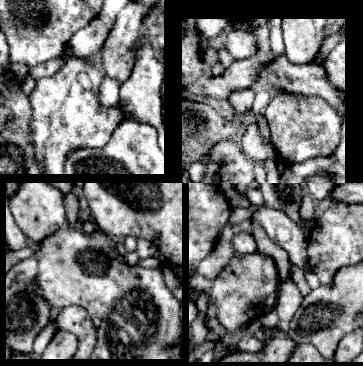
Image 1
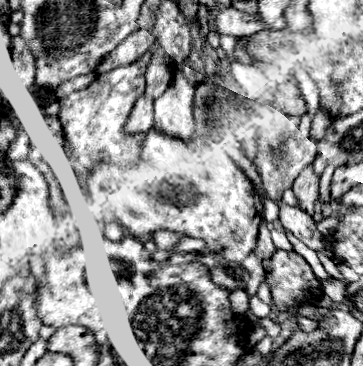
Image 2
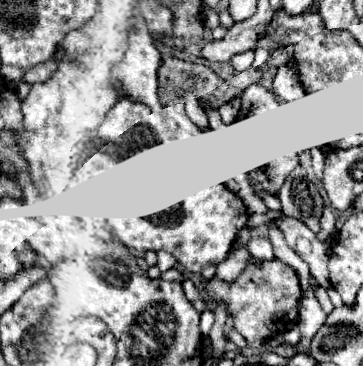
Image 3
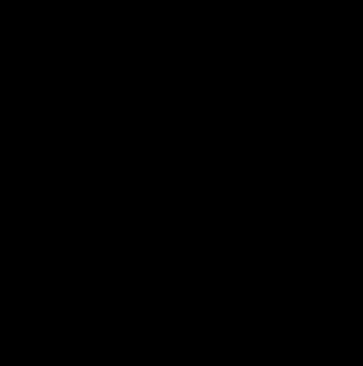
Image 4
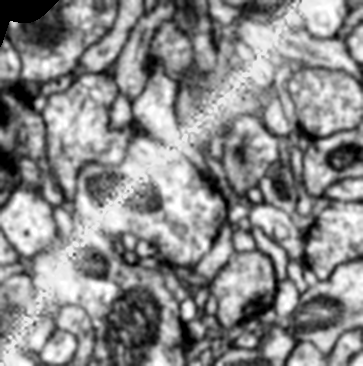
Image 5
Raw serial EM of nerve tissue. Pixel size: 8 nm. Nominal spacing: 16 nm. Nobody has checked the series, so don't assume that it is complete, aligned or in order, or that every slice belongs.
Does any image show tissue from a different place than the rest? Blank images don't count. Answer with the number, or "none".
none

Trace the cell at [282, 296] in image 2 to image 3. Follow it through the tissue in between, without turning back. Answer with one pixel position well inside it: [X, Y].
[267, 300]

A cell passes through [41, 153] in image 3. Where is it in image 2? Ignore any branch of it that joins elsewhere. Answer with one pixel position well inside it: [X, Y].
[94, 117]

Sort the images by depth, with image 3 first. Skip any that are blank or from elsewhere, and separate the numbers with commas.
3, 1, 5, 2

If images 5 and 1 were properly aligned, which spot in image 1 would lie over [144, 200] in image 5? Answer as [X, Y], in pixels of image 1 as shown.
[147, 201]

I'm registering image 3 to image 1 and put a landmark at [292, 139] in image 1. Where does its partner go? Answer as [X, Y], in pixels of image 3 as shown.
[321, 78]

